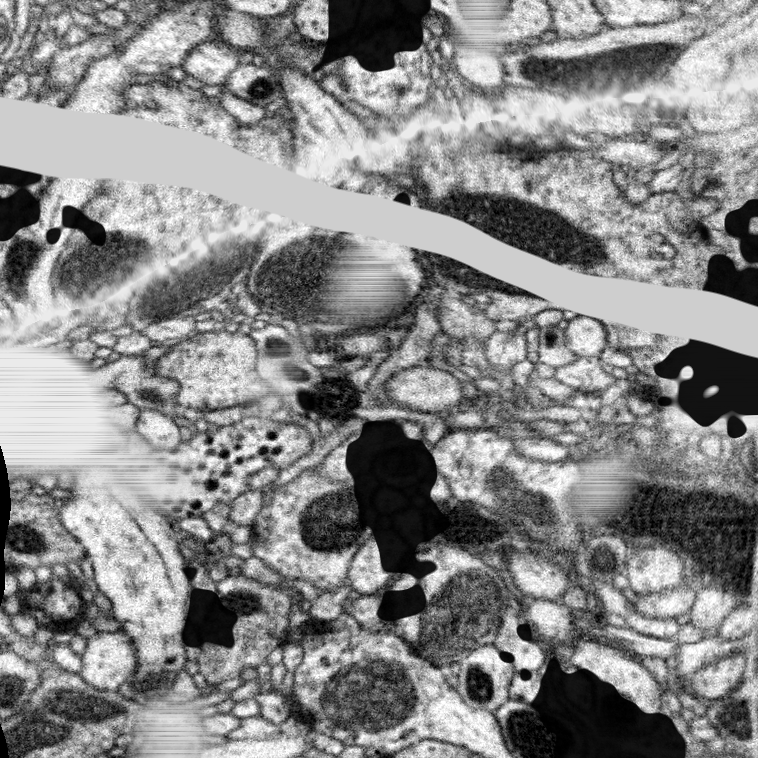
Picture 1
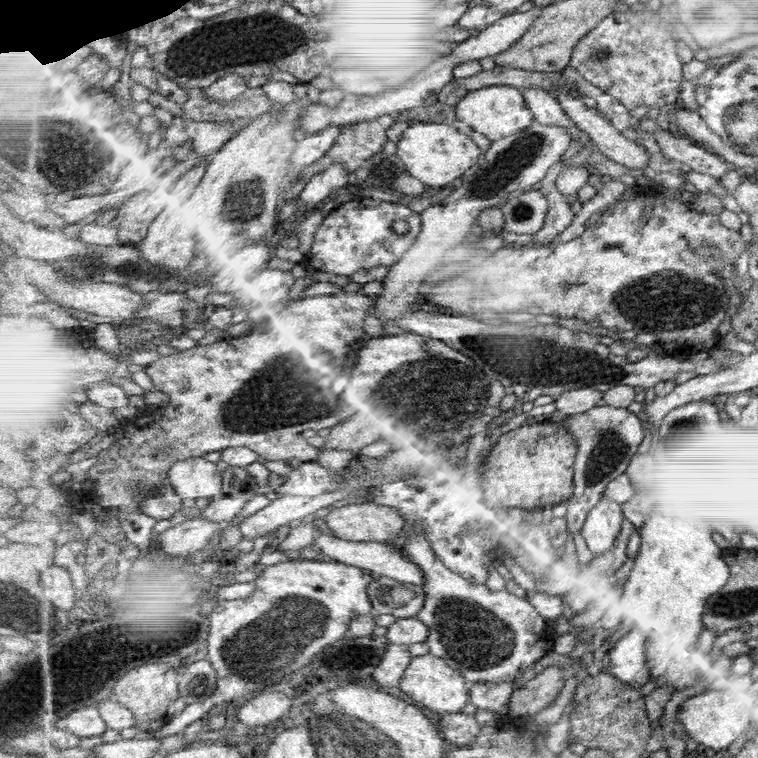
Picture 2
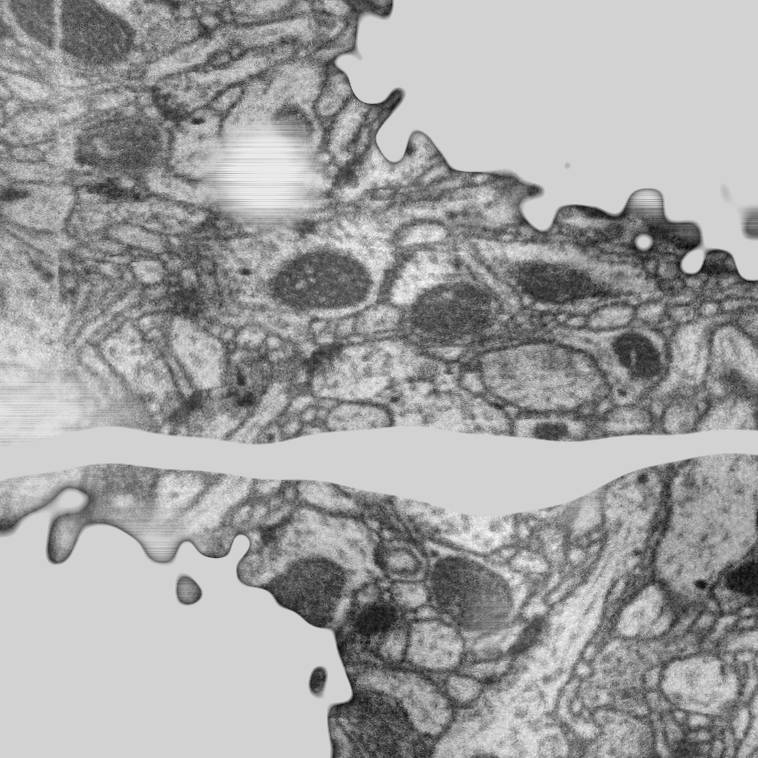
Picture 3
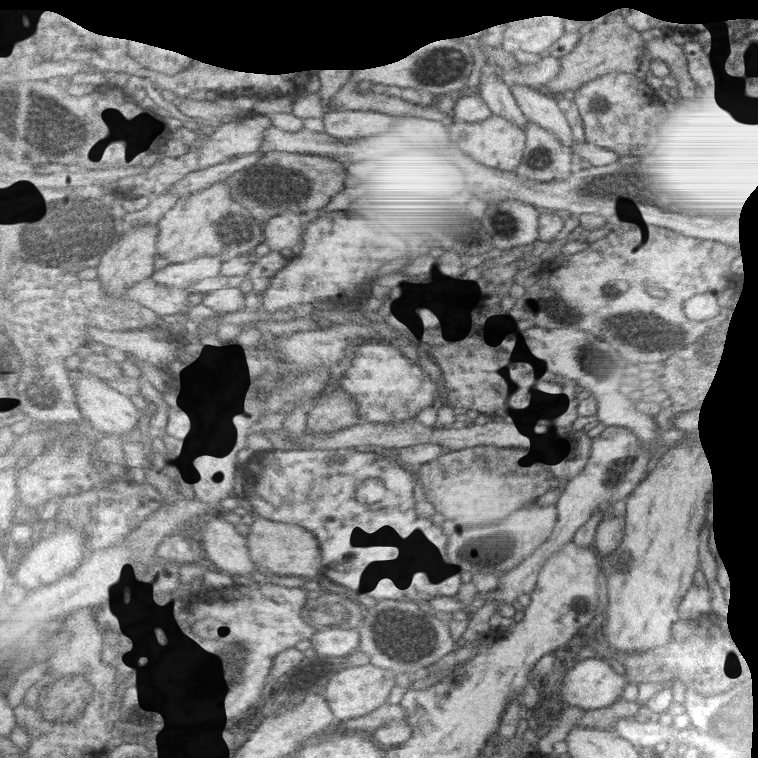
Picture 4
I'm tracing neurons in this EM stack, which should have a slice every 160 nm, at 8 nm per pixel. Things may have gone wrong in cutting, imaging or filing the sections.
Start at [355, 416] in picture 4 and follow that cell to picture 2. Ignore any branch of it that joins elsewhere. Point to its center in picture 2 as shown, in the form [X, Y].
[364, 428]

